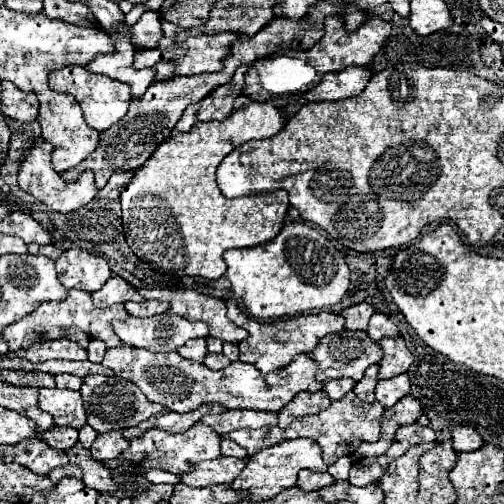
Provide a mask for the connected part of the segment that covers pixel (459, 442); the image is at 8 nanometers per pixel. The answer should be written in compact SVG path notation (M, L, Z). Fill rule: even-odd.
M456 426L456 428L452 428L452 444L454 444L456 452L472 452L472 450L478 450L484 442L474 428Z

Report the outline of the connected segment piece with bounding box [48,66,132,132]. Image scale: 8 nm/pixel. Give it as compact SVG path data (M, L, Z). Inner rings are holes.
M68 66L68 68L60 68L60 70L50 72L48 86L54 92L72 94L78 100L78 104L82 106L86 122L98 132L108 130L112 124L116 124L128 112L128 102L132 100L128 84L112 80L108 76L102 76L102 74L90 74L84 66Z

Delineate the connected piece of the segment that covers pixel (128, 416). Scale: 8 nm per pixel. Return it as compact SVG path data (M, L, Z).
M86 376L82 384L82 398L84 398L84 408L88 416L88 424L96 432L112 432L112 430L124 430L130 426L140 424L146 418L152 418L164 410L164 406L150 402L144 398L144 394L126 380L120 380L116 376Z

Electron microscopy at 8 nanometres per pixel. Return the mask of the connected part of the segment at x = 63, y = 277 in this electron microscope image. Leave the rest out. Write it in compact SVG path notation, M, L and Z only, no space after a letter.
M70 248L60 254L56 260L56 272L58 280L66 288L78 288L86 292L96 292L106 284L108 278L112 278L110 264L94 254L88 254L80 248Z

